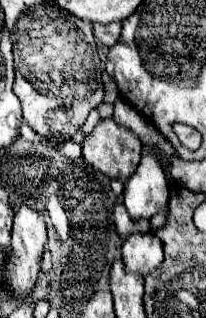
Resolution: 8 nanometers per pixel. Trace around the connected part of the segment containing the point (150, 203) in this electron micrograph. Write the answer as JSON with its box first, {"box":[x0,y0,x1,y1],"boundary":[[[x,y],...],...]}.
{"box":[123,155,169,221],"boundary":[[[143,155],[139,167],[125,183],[125,199],[123,205],[127,207],[133,221],[145,217],[151,219],[161,207],[169,203],[169,189],[167,177],[163,173],[161,163],[153,155]]]}

